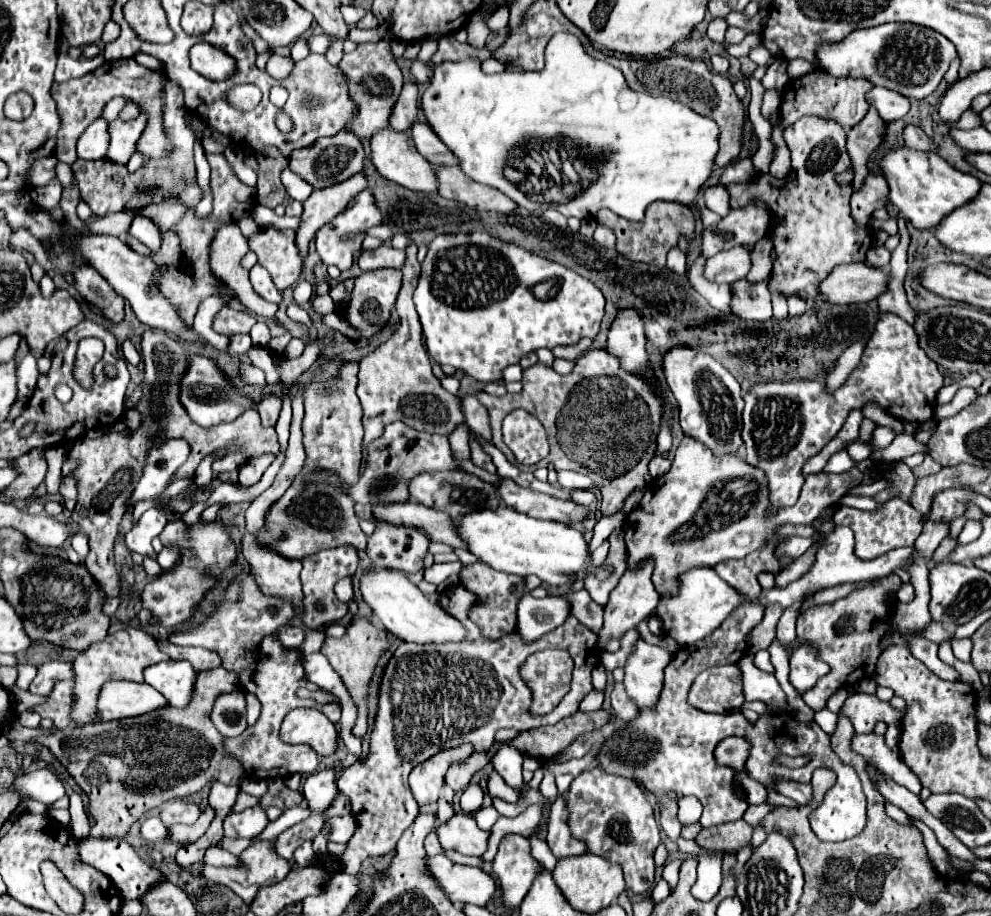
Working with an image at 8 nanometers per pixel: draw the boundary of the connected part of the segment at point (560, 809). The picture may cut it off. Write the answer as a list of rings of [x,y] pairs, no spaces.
[[[556,797],[556,803],[552,803],[550,821],[548,821],[548,837],[546,837],[552,853],[556,857],[570,857],[570,855],[584,855],[588,853],[588,847],[582,839],[574,839],[568,827],[568,807],[566,797]]]

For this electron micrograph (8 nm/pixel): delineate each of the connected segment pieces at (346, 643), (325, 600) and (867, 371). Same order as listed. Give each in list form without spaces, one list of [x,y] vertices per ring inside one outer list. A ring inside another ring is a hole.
[[[356,621],[352,625],[348,625],[348,631],[342,639],[332,639],[332,637],[326,637],[320,653],[330,661],[332,669],[340,675],[340,679],[344,681],[352,701],[358,705],[358,721],[356,725],[352,727],[352,733],[356,737],[362,737],[366,733],[366,727],[368,727],[368,711],[366,711],[366,703],[364,703],[364,697],[366,697],[366,687],[368,687],[368,681],[374,673],[374,665],[378,661],[378,657],[382,655],[382,651],[388,647],[388,639],[386,639],[386,631],[384,629],[378,629],[374,625],[370,625],[368,621]]]
[[[345,545],[329,550],[320,551],[312,557],[306,557],[304,559],[304,571],[302,571],[302,591],[304,591],[304,623],[312,629],[318,629],[318,627],[324,627],[324,625],[330,625],[330,623],[336,623],[340,621],[348,607],[346,603],[340,603],[334,595],[334,583],[342,577],[350,577],[354,575],[358,567],[358,551],[356,548]]]
[[[884,315],[868,339],[860,363],[850,371],[848,379],[838,389],[826,389],[826,375],[754,383],[748,389],[742,411],[746,461],[766,473],[774,509],[794,505],[804,481],[804,463],[818,455],[822,447],[836,437],[852,409],[864,409],[868,403],[876,403],[902,423],[922,425],[934,417],[936,393],[942,385],[944,377],[940,375],[936,363],[930,361],[918,347],[912,325],[896,315]]]

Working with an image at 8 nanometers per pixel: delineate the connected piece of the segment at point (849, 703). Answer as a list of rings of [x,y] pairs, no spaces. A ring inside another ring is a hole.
[[[852,693],[840,709],[840,715],[850,719],[858,735],[870,733],[878,721],[884,721],[886,725],[890,725],[898,721],[904,713],[906,713],[906,707],[894,709],[888,701],[880,701],[876,695],[864,695],[864,693]]]

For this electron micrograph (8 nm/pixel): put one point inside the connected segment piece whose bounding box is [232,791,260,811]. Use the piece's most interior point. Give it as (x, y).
(244, 800)

